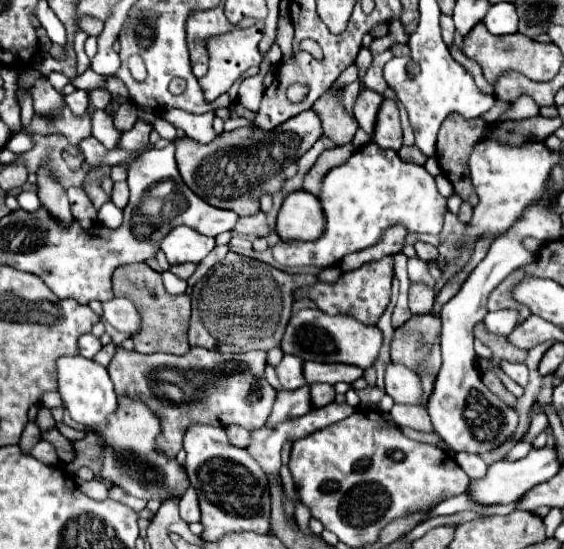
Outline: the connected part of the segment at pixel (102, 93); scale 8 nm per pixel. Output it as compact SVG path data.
M96 88L96 90L90 92L90 104L92 104L94 108L104 110L110 102L112 102L112 96L110 96L110 92L104 90L104 88Z

